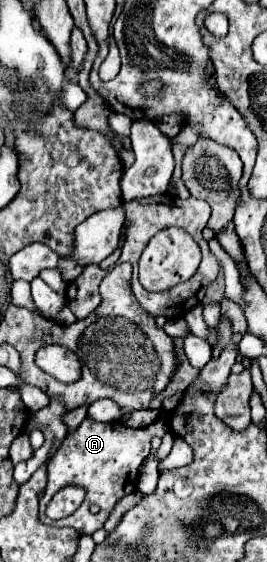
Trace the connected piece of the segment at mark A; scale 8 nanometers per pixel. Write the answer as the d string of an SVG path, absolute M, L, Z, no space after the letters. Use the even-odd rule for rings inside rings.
M86 416L76 430L66 434L66 438L58 446L58 450L46 462L48 484L46 484L44 496L40 500L40 520L44 524L52 524L52 526L72 526L78 534L94 534L94 530L104 526L114 504L122 496L136 490L138 468L144 462L144 458L150 454L150 438L154 438L154 436L162 438L166 430L168 430L166 418L158 418L154 424L150 424L146 428L130 428L130 426L124 426L122 422L96 422ZM66 484L78 484L78 486L86 488L86 498L72 516L62 518L62 520L50 520L44 514L44 510L46 510L48 502L52 500L54 492L64 488ZM92 504L100 506L98 514L90 512Z

